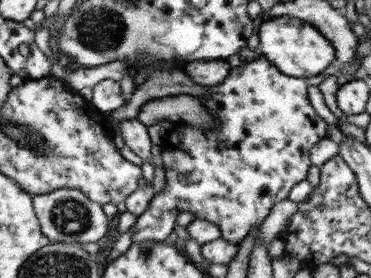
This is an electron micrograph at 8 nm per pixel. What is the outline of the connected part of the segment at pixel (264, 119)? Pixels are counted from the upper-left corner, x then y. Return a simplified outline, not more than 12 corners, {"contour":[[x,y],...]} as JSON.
{"contour":[[263,54],[174,124],[163,192],[133,243],[180,213],[238,245],[294,185],[328,123],[307,78]]}

